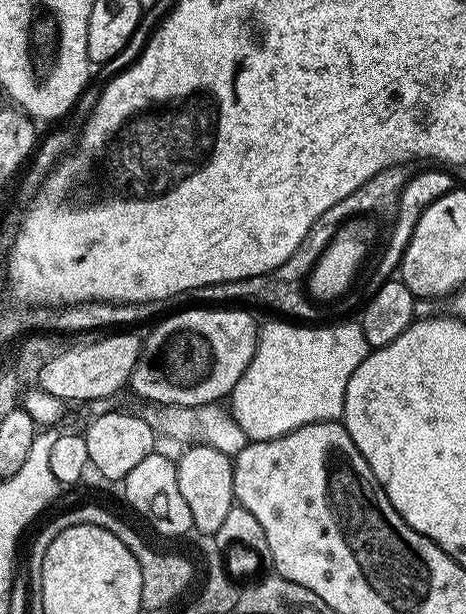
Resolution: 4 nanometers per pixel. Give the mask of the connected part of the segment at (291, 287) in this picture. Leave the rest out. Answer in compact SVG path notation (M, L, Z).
M300 243L300 247L296 247L296 251L292 251L292 255L284 263L280 263L280 267L275 269L278 273L268 271L260 275L252 275L248 279L236 279L235 281L225 281L224 283L216 283L215 285L205 285L199 289L193 289L189 293L189 300L194 303L249 303L254 305L267 305L270 309L275 309L275 314L281 315L286 319L297 319L302 323L318 323L323 320L322 309L323 302L311 300L307 296L306 281L309 279L309 273L313 269L313 265L321 257L320 243L316 245L305 245Z

